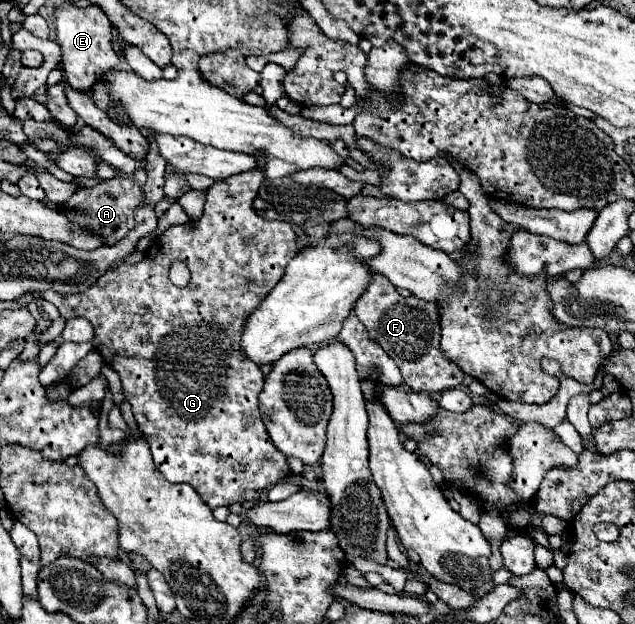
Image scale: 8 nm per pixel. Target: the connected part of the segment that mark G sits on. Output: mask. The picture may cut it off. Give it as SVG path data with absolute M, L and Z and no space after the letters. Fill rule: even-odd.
M255 154L253 156L257 162L257 168L241 172L241 174L233 174L223 182L215 182L205 198L205 212L201 218L197 220L189 220L187 224L181 226L169 226L157 240L151 242L151 246L147 248L147 254L141 262L137 264L121 264L115 270L105 272L93 286L89 286L85 292L77 292L77 294L57 294L53 290L45 290L41 292L41 296L49 302L53 302L63 318L75 318L75 316L83 316L87 320L91 320L91 324L95 326L95 338L93 338L93 346L97 352L101 352L101 356L105 358L105 362L115 368L121 376L123 382L123 394L125 398L131 402L133 408L133 416L135 422L139 426L139 430L147 436L149 446L151 446L151 454L155 460L155 466L159 468L159 472L163 476L167 476L169 482L187 482L195 488L195 492L201 496L201 500L209 506L209 508L217 508L217 506L231 506L235 502L243 504L245 498L243 494L247 490L267 490L271 486L275 486L277 482L285 480L287 474L291 472L287 456L283 452L277 452L275 444L269 440L267 428L261 420L261 408L259 408L259 394L263 390L263 370L259 368L259 364L255 364L253 360L247 358L247 354L241 350L241 332L243 326L247 322L247 318L259 308L259 304L263 302L263 298L275 288L275 284L281 280L281 276L285 274L285 266L287 262L299 252L297 246L297 234L293 232L293 228L289 226L289 222L283 220L265 220L261 218L255 210L253 210L253 200L257 196L257 190L265 178L265 156ZM173 260L181 260L189 266L191 270L191 282L177 290L177 286L173 286L173 282L169 280L169 268L173 264Z

